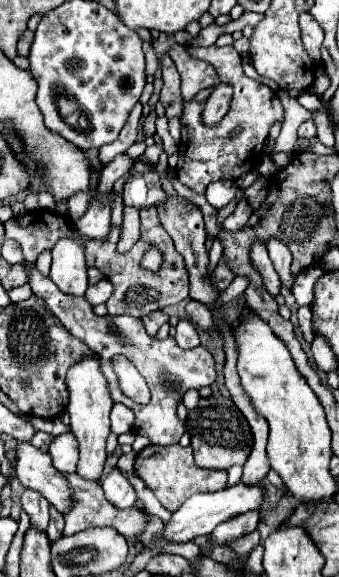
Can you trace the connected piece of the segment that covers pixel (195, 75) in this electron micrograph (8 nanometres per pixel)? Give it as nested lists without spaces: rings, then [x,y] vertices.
[[[175,44],[169,50],[169,56],[173,58],[179,74],[181,74],[181,92],[185,100],[191,100],[199,90],[209,88],[215,84],[215,68],[203,60],[195,60],[187,54],[187,48],[181,44]]]

